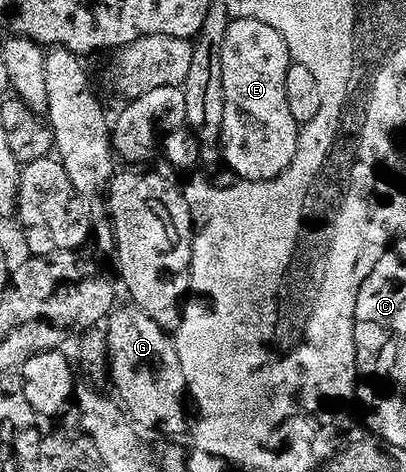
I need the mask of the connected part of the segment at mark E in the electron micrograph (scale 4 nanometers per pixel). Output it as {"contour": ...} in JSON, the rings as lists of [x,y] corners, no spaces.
{"contour":[[[240,16],[228,19],[225,39],[221,45],[221,86],[225,90],[225,114],[221,114],[221,134],[219,135],[219,147],[221,149],[221,160],[225,165],[235,171],[234,175],[240,180],[272,180],[293,162],[293,154],[297,154],[297,142],[299,141],[300,124],[295,121],[293,114],[289,110],[289,101],[285,98],[285,74],[292,63],[289,54],[289,46],[285,46],[285,38],[273,26],[265,22],[257,22],[257,18],[241,18]]]}

